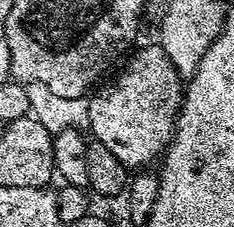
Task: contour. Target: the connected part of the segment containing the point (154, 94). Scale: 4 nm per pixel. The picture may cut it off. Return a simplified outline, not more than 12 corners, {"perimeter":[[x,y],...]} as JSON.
{"perimeter":[[159,43],[89,97],[88,130],[128,170],[166,153],[184,82]]}

